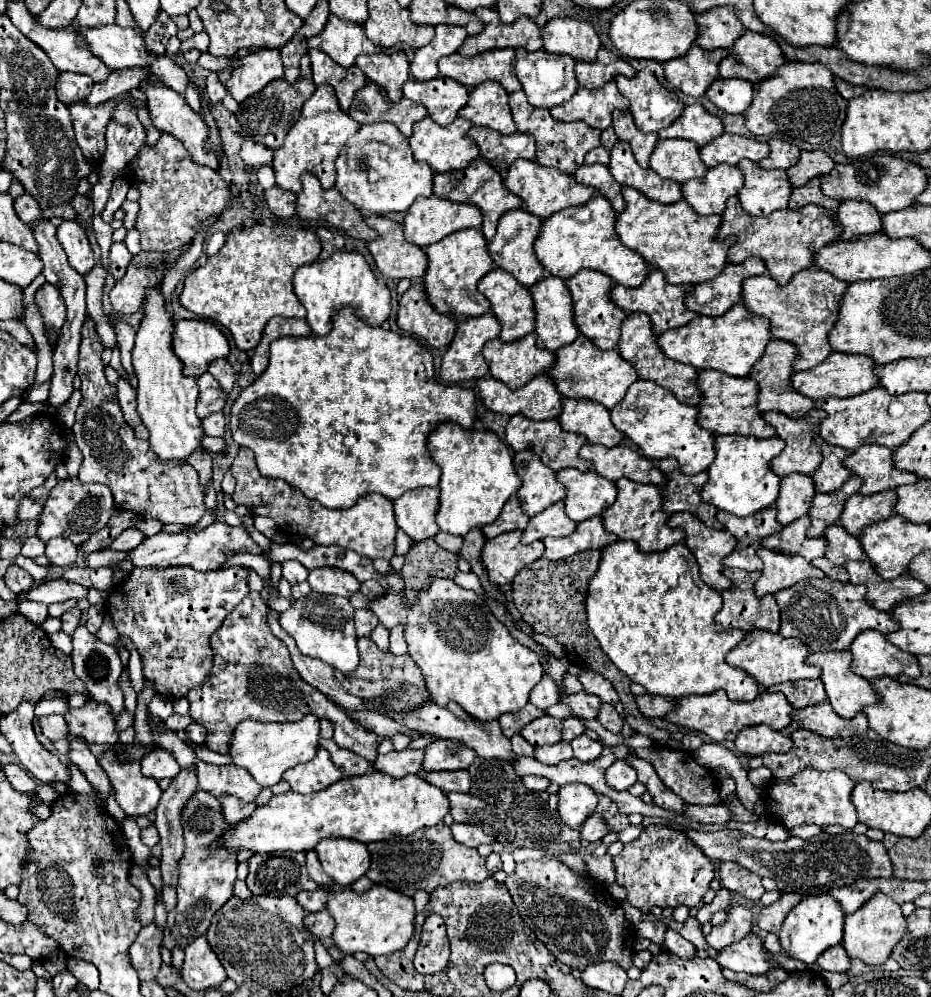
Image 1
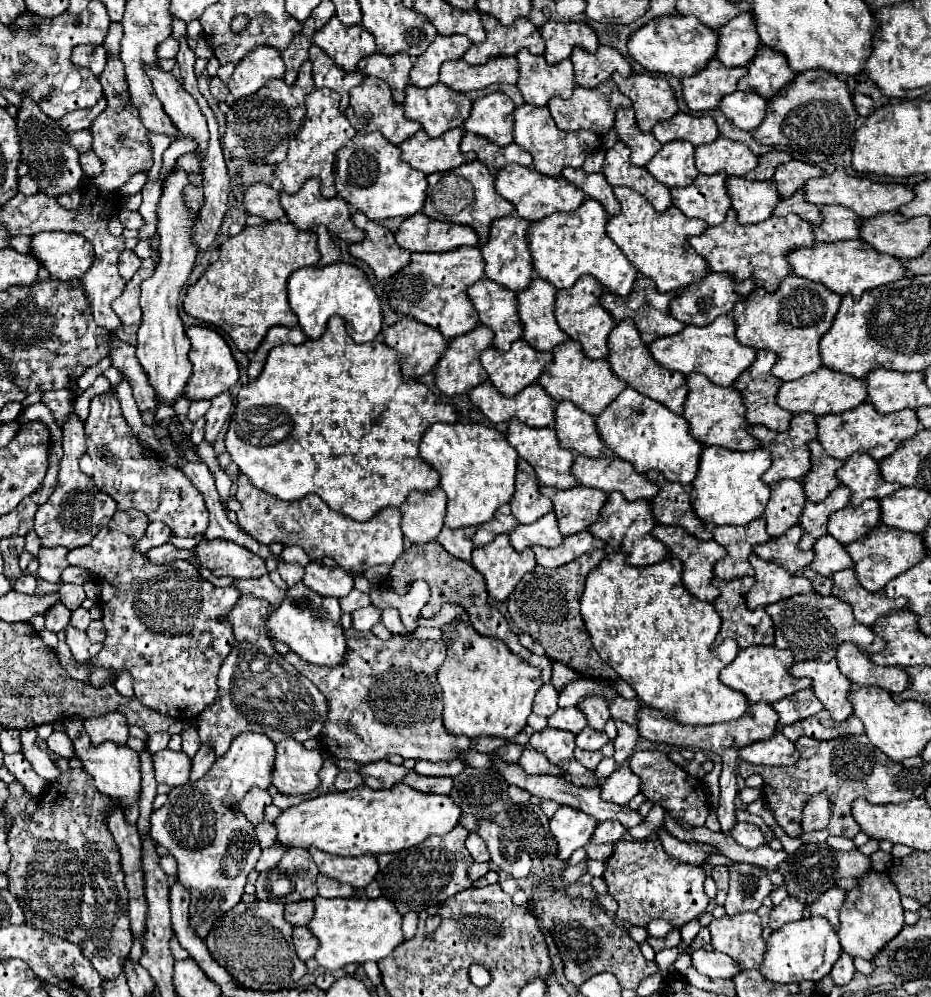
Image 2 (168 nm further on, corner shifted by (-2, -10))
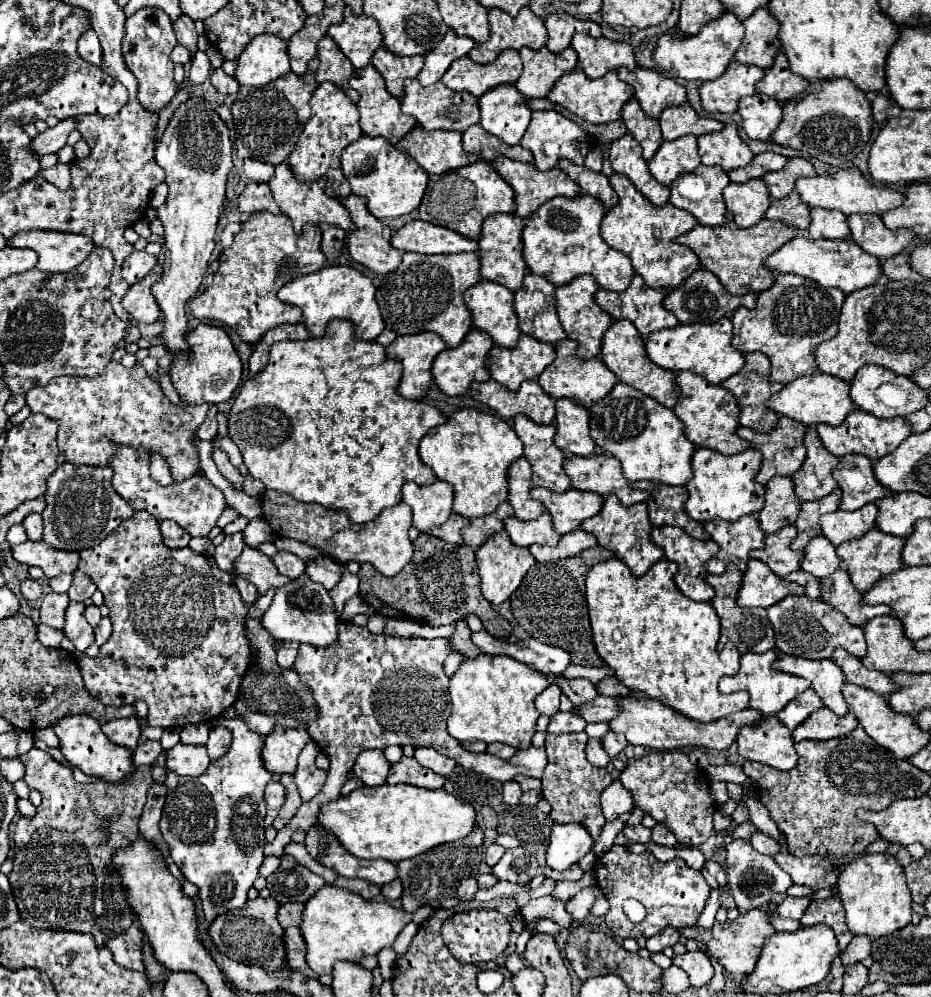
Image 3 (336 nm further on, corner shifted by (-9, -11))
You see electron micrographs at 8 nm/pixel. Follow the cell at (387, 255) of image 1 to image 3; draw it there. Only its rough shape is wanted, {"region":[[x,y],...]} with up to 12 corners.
{"region":[[365,200],[347,206],[357,232],[351,258],[377,274],[393,272],[403,252],[391,246],[391,228],[373,218]]}

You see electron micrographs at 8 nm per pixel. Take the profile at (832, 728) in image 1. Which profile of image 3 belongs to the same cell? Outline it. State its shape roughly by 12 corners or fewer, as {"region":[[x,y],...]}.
{"region":[[813,712],[793,730],[795,742],[831,740],[859,726],[853,712]]}

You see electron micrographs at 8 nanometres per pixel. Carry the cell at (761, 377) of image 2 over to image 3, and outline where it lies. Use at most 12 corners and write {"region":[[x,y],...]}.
{"region":[[761,352],[721,386],[741,408],[741,426],[771,432],[779,424],[767,400],[783,386],[771,380]]}

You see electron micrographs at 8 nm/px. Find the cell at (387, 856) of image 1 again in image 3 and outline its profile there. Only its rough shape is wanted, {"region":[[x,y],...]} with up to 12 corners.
{"region":[[483,830],[397,864],[403,910],[439,908],[479,870]]}

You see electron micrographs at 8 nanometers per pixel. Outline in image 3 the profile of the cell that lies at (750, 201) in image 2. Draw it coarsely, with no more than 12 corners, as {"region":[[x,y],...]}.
{"region":[[765,180],[729,184],[727,210],[739,228],[763,220],[771,206]]}

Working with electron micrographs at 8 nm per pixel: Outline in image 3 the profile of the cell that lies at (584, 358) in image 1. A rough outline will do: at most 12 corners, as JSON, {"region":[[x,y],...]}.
{"region":[[575,340],[555,344],[557,358],[537,378],[555,400],[585,408],[619,378],[601,358],[577,358]]}

